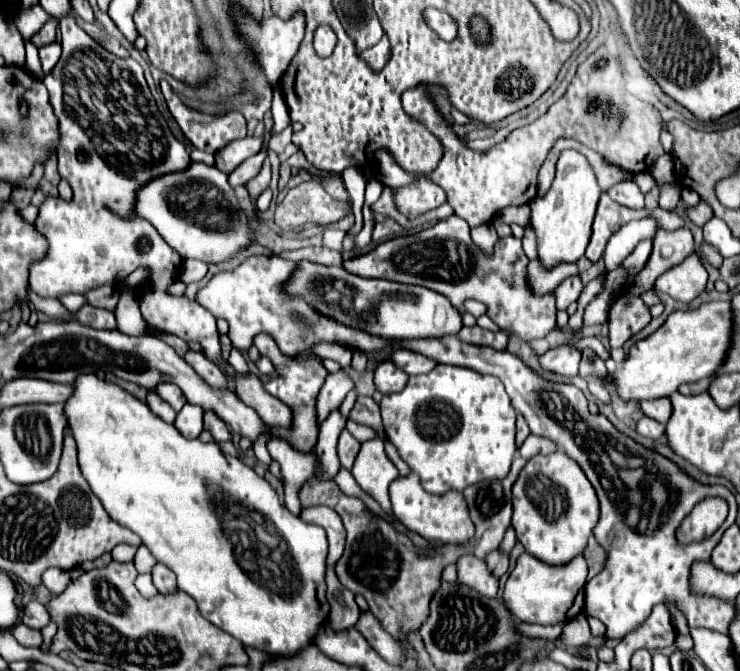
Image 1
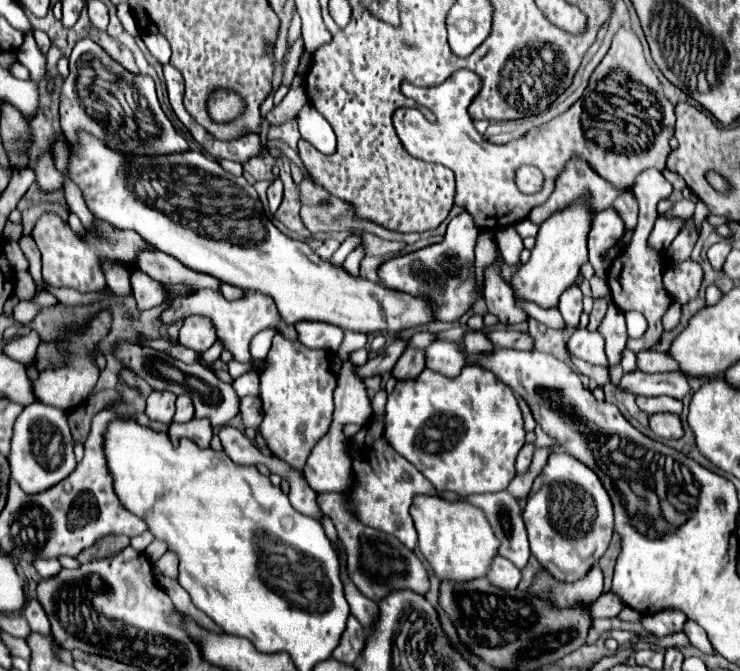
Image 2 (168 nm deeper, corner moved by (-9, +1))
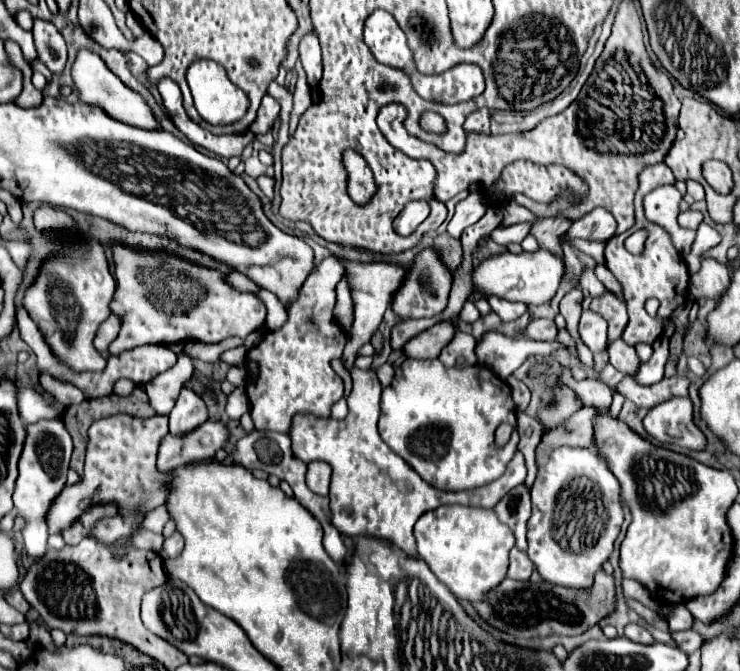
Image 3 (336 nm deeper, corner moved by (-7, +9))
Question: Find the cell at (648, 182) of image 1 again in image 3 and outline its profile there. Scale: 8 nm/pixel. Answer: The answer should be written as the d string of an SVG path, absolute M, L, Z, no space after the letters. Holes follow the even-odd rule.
M660 162L660 164L654 164L654 166L648 166L640 172L640 186L638 186L638 192L636 192L636 198L634 198L634 208L636 208L636 222L630 230L626 230L624 234L618 234L614 236L608 244L606 244L606 266L608 270L620 280L620 284L624 286L624 300L628 304L628 314L630 314L630 322L622 334L622 340L628 344L628 346L636 346L638 342L646 342L646 344L652 344L654 340L658 340L662 336L662 330L664 330L664 320L670 318L670 314L688 300L688 280L690 280L690 274L688 274L688 266L686 266L686 260L680 256L680 252L674 248L668 232L656 224L650 224L644 216L644 210L642 210L642 200L644 196L658 188L658 186L664 186L664 184L670 184L670 182L676 182L674 180L674 174L672 170ZM640 228L646 228L648 230L648 240L646 240L646 248L644 248L644 254L642 256L634 256L634 254L628 254L626 248L624 248L624 240L640 230ZM648 298L656 298L660 302L660 308L658 308L658 314L652 318L648 316L646 308L644 308L644 302Z

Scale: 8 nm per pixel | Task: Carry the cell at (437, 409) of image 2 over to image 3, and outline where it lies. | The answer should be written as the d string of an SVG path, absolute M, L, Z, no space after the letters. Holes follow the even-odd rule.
M408 358L396 368L396 376L390 386L382 390L380 400L380 438L402 458L406 460L430 486L438 490L472 490L500 478L516 452L518 432L514 430L510 440L504 446L496 446L494 432L496 428L508 422L516 428L516 408L510 396L510 386L494 376L486 366L470 368L446 368L438 360L416 360Z

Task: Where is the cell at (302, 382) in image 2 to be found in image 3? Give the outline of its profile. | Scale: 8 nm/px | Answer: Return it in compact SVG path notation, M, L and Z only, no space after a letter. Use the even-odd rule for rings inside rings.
M328 256L310 272L302 284L298 298L286 306L288 320L282 328L266 334L246 356L246 394L250 400L250 414L258 430L274 430L286 434L296 412L310 412L316 416L330 416L332 404L342 398L342 380L332 370L330 362L342 358L346 344L344 330L334 320L336 284L342 278L342 266L336 256Z

